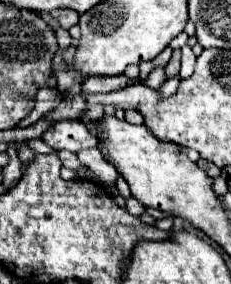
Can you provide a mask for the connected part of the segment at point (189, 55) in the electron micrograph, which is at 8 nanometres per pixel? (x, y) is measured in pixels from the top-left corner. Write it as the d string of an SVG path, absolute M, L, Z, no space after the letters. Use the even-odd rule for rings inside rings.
M183 46L181 48L181 72L179 72L179 78L189 78L193 74L193 68L195 68L195 54L191 50L191 46Z

